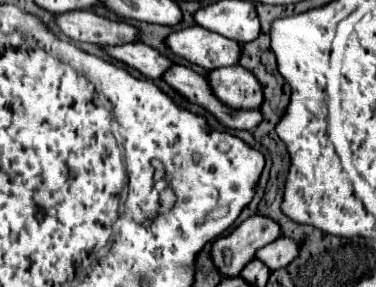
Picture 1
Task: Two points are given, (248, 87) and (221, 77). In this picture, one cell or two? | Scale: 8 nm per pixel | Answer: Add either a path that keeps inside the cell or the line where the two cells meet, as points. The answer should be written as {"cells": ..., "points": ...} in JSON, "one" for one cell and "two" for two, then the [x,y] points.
{"cells":"one","points":[[238,74]]}

